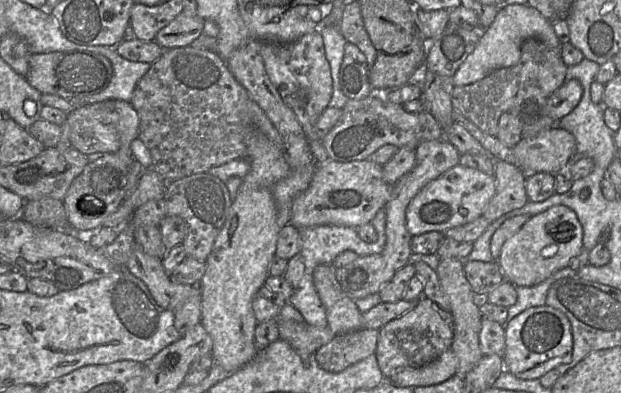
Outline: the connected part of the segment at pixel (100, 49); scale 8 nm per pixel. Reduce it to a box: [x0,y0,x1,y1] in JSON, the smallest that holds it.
[68,46,151,108]

